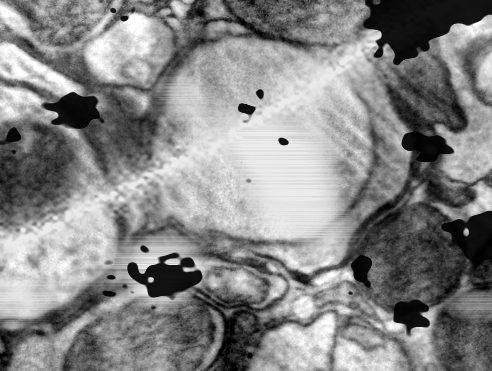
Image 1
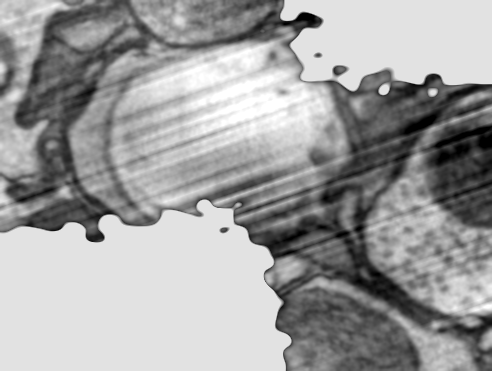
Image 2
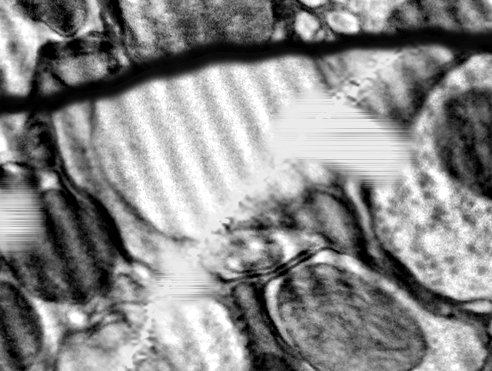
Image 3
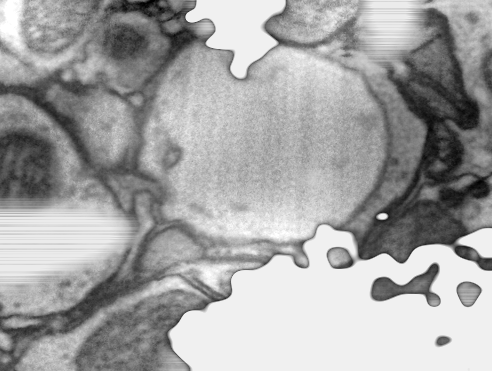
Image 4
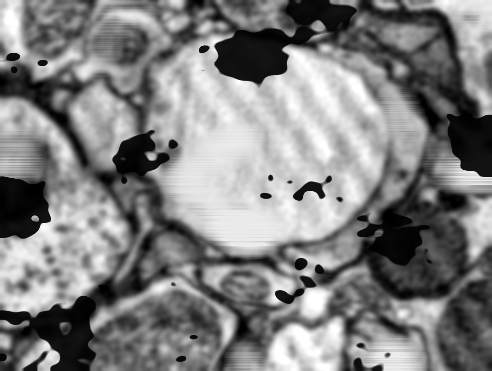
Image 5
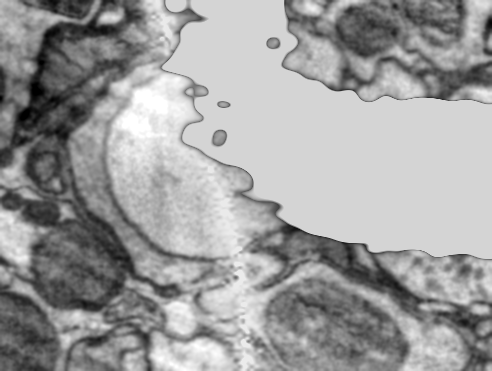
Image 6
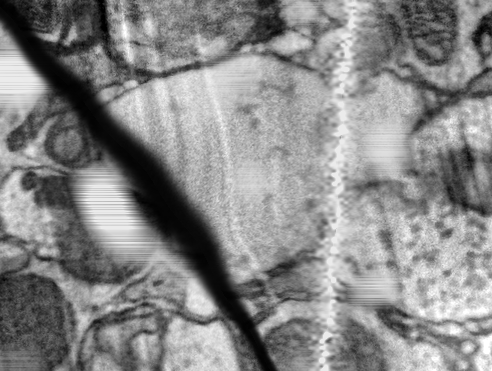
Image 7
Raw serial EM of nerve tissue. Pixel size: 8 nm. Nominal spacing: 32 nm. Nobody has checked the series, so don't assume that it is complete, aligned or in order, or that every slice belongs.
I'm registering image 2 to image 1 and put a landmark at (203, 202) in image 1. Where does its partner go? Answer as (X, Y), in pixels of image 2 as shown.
(279, 199)

